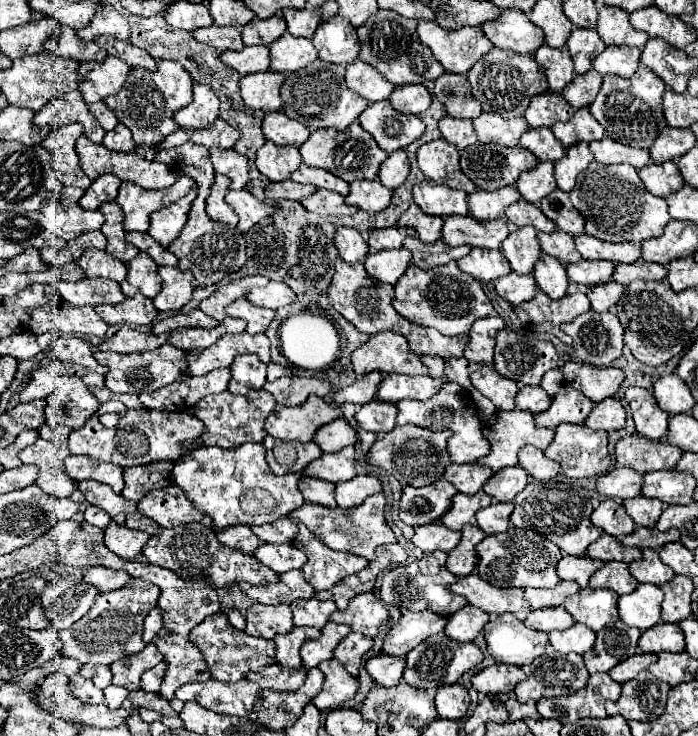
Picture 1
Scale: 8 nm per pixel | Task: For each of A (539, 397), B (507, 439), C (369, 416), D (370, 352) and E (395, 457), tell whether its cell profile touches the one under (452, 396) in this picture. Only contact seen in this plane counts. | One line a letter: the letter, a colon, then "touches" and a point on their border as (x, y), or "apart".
A: apart
B: touches (485, 440)
C: touches (396, 414)
D: apart
E: touches (434, 431)

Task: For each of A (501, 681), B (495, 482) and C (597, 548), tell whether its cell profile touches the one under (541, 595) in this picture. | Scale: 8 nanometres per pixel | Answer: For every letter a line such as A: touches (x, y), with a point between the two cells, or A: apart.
A: apart
B: apart
C: apart

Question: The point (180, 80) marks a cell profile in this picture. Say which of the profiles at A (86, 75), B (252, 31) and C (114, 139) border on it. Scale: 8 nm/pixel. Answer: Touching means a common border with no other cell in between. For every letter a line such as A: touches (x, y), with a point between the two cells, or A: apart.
A: touches (121, 86)
B: apart
C: touches (131, 133)

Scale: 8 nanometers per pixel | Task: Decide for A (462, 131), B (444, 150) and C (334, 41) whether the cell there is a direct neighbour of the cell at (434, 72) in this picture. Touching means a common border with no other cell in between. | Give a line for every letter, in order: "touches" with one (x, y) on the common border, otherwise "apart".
A: apart
B: apart
C: touches (358, 41)

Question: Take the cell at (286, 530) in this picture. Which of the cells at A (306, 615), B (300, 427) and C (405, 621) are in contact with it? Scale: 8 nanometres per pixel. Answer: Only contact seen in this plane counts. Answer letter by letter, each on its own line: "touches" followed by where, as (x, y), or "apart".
A: apart
B: apart
C: apart

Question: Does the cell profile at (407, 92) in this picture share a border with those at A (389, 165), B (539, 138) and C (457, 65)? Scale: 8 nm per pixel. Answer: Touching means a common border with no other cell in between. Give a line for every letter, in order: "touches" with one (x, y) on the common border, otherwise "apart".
A: apart
B: apart
C: apart

